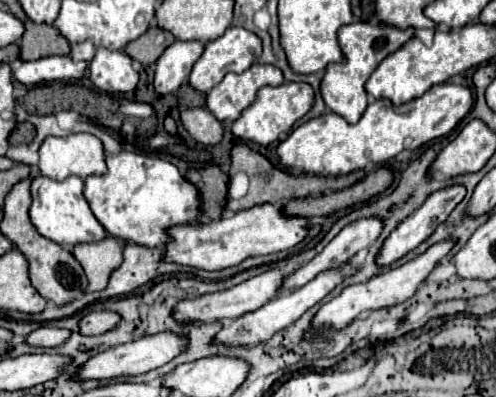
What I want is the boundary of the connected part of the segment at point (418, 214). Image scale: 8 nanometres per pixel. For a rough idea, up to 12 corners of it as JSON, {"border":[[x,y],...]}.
{"border":[[465,185],[435,191],[383,243],[391,265],[429,239],[467,195]]}

